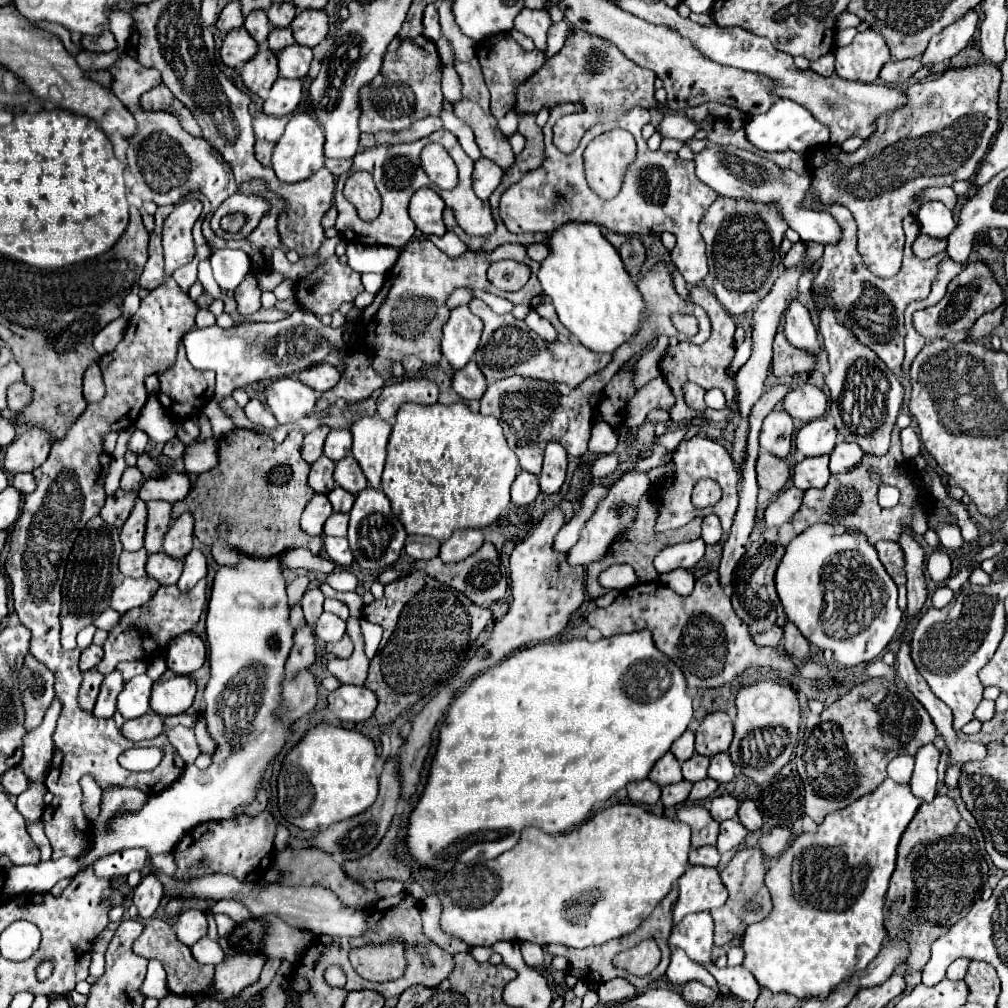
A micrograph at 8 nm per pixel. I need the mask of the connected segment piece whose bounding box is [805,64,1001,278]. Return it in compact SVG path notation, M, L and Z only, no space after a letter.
M967 66L967 68L951 68L941 78L923 80L905 90L907 104L885 112L877 118L875 132L863 140L863 144L853 154L841 152L839 146L833 146L837 152L835 164L825 164L813 176L811 190L805 196L805 208L813 208L811 192L819 192L823 204L843 204L851 210L859 226L859 252L873 274L879 278L891 278L901 270L905 234L901 228L901 220L909 216L909 212L917 212L919 206L913 202L915 194L919 194L927 186L951 186L955 180L969 180L979 168L983 156L989 150L989 144L999 128L999 110L997 110L997 92L1001 84L1001 72L997 66Z

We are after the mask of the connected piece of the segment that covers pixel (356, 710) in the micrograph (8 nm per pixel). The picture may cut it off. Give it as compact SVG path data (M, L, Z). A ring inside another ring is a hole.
M341 686L327 700L329 710L345 722L365 722L377 708L377 696L365 686Z

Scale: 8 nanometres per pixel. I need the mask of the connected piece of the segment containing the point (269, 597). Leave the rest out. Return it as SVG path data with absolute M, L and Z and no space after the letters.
M239 556L237 566L223 566L217 572L207 612L207 640L211 678L203 694L203 716L219 748L213 764L205 770L187 766L185 776L173 786L157 796L149 796L139 812L115 814L105 830L93 824L93 836L79 856L13 866L5 876L5 896L21 892L45 894L59 880L73 878L83 868L93 866L95 860L127 848L145 848L149 854L173 852L191 828L209 820L231 820L241 804L253 800L267 762L281 750L289 734L287 722L275 724L283 664L293 646L293 628L289 626L289 604L279 558L259 562L249 560L249 556Z

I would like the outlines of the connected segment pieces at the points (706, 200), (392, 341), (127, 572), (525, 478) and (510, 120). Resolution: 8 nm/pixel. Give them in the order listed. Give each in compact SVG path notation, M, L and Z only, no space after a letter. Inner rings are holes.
M557 104L557 108L551 112L549 122L545 124L545 160L543 164L531 172L531 178L523 178L521 182L513 184L509 190L501 196L499 214L505 222L509 232L553 232L563 222L593 222L609 232L617 234L661 234L671 232L677 238L675 250L671 250L671 260L677 266L677 270L683 274L683 278L689 284L699 284L707 276L707 254L705 254L705 242L699 234L699 222L703 220L709 206L717 200L717 192L713 192L709 186L705 186L695 176L695 162L693 160L681 160L677 152L653 152L647 148L647 142L641 136L641 128L650 122L650 110L635 106L629 108L623 116L617 118L617 122L603 122L595 124L587 130L587 134L581 138L577 150L571 154L563 154L553 144L553 126L555 120L569 114L569 112L583 112L583 104ZM613 128L629 130L637 142L637 156L633 164L629 166L621 190L615 198L603 200L601 196L593 194L585 180L585 166L583 166L583 152L587 144Z
M411 240L401 250L401 254L390 272L388 295L391 296L385 296L381 290L375 296L373 304L367 306L363 310L363 314L359 316L357 324L361 324L361 328L357 328L355 352L363 352L368 355L375 372L385 378L392 376L389 360L403 360L403 356L407 356L407 354L415 354L427 364L437 364L441 358L441 348L439 348L441 328L443 328L445 320L449 318L445 300L459 286L477 286L481 290L499 294L487 280L485 272L487 272L487 260L495 262L495 260L503 260L503 258L517 260L531 268L529 282L517 292L517 304L523 304L527 308L537 308L539 304L543 304L545 294L537 280L539 262L529 260L525 256L525 246L521 246L521 244L501 244L499 248L495 248L489 254L467 250L465 254L461 254L457 258L449 258L441 250L437 250L433 244L429 244L429 240L415 240L415 242ZM393 297L400 298L401 304L397 304L397 300L393 300ZM365 328L373 328L373 332L369 332L369 340L365 340Z
M141 548L137 552L123 552L119 558L119 570L123 572L123 576L143 578L143 576L147 576L145 562L147 562L147 550L145 548Z
M521 472L511 486L511 502L517 506L531 504L539 494L539 480L531 472Z
M507 112L501 120L499 120L499 130L507 136L507 134L513 134L517 132L517 112Z

